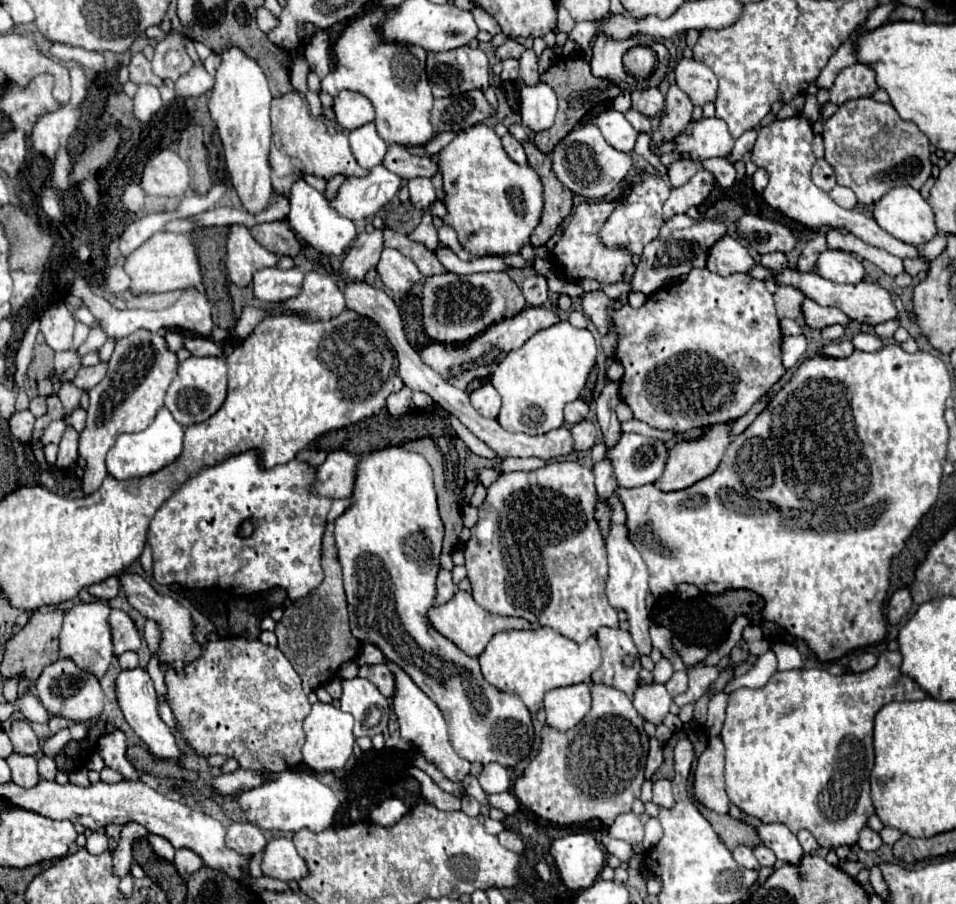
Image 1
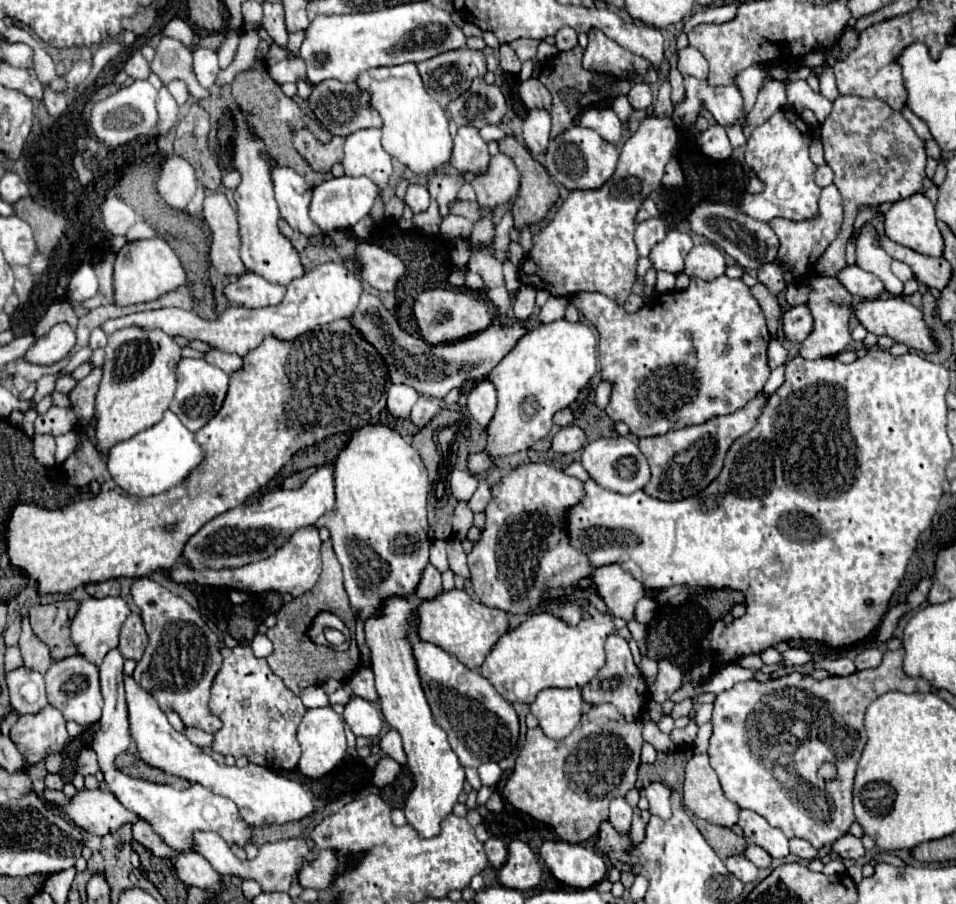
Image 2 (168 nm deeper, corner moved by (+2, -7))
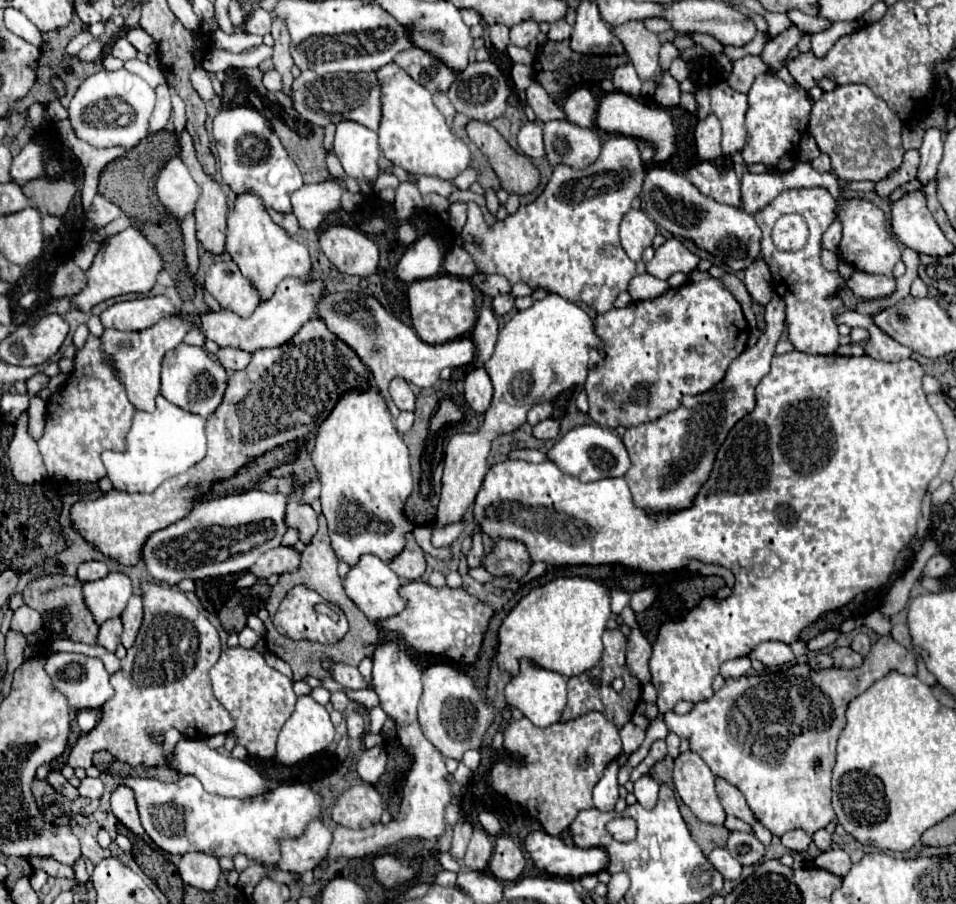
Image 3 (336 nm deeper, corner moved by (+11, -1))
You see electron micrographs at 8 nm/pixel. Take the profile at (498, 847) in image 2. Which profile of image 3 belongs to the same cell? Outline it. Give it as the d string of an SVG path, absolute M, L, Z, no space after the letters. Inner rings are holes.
M476 828L474 834L472 834L472 840L468 844L464 864L470 870L484 870L488 866L490 856L492 856L492 848L494 846L492 846L492 840L490 840L490 834Z

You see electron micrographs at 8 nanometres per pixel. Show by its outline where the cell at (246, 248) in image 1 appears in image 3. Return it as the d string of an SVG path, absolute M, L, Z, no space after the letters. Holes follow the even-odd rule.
M188 132L182 134L182 152L180 152L182 162L188 166L192 178L200 186L202 194L196 202L196 236L198 242L208 250L210 254L222 254L224 252L224 242L226 242L226 214L228 214L228 204L222 188L202 172L200 162L196 160L196 152L192 146L192 138Z

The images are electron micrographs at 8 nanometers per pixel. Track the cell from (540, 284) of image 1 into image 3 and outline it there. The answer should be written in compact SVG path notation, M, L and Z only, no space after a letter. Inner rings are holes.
M502 294L502 296L496 296L494 300L492 300L492 308L494 308L494 312L498 314L498 316L504 316L504 314L508 314L512 308L514 308L514 296L512 294Z

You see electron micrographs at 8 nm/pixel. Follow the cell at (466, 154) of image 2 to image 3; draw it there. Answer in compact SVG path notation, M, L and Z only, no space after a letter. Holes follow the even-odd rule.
M434 94L434 104L436 104L436 108L444 114L446 124L452 128L452 124L454 124L454 116L456 116L456 110L454 110L454 106L450 104L448 96L446 96L446 94Z

